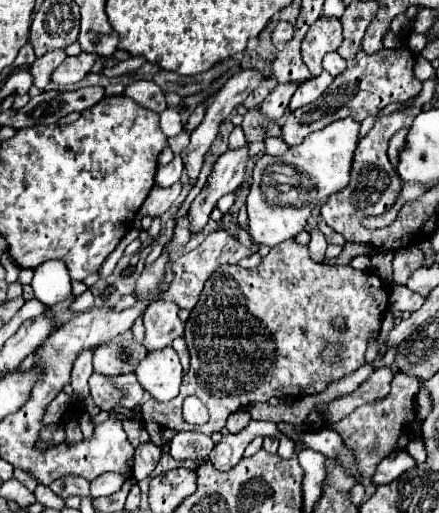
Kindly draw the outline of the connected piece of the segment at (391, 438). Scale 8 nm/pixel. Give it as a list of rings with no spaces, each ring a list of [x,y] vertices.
[[[397,372],[393,382],[391,382],[391,392],[389,396],[375,400],[371,404],[359,406],[355,408],[349,416],[341,418],[339,422],[333,424],[325,424],[325,428],[337,432],[343,440],[343,444],[353,452],[355,456],[355,466],[361,474],[361,478],[369,478],[375,474],[375,468],[379,466],[379,462],[389,456],[395,450],[405,450],[407,442],[409,442],[409,428],[415,420],[415,412],[413,412],[413,400],[415,394],[421,386],[421,380],[415,376],[409,376],[405,372]]]

